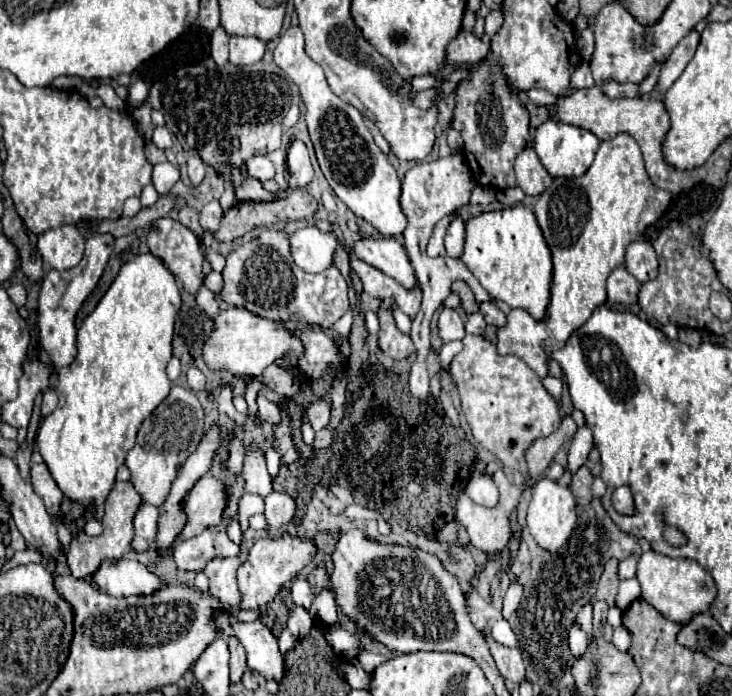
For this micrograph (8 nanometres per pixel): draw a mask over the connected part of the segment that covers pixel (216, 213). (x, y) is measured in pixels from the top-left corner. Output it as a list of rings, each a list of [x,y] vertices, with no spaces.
[[[212,200],[200,210],[200,226],[210,234],[214,234],[216,228],[220,226],[220,218],[222,218],[222,208],[218,200]]]

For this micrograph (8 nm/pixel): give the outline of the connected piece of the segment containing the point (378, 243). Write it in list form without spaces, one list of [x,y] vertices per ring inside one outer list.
[[[362,238],[354,244],[354,252],[360,260],[392,276],[404,288],[418,286],[408,254],[396,238]]]

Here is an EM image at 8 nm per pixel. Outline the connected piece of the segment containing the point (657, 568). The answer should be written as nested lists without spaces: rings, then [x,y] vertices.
[[[654,550],[640,554],[636,580],[642,584],[642,598],[676,624],[686,624],[694,614],[706,612],[716,596],[714,580],[698,562],[686,558],[668,558]]]

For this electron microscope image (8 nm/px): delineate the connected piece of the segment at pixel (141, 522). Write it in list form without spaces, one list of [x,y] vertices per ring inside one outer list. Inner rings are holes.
[[[146,502],[140,504],[134,516],[134,538],[132,538],[132,548],[136,552],[144,552],[154,544],[158,530],[158,514],[160,510],[156,506]]]

